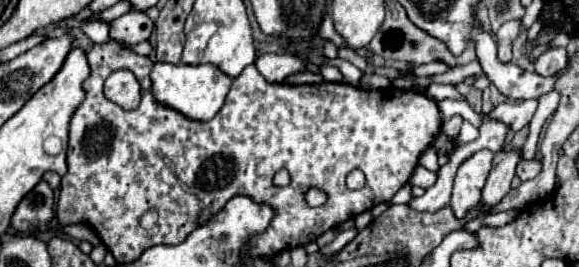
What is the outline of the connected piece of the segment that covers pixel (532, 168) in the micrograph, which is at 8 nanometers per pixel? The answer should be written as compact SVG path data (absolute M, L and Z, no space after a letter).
M521 158L521 162L517 164L517 176L521 180L531 180L533 176L537 176L541 170L541 162L539 160L527 160L527 158Z

